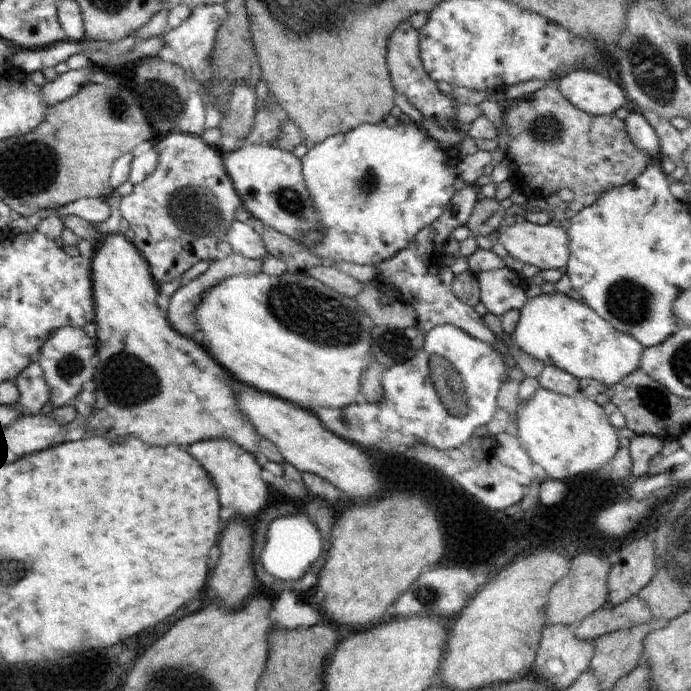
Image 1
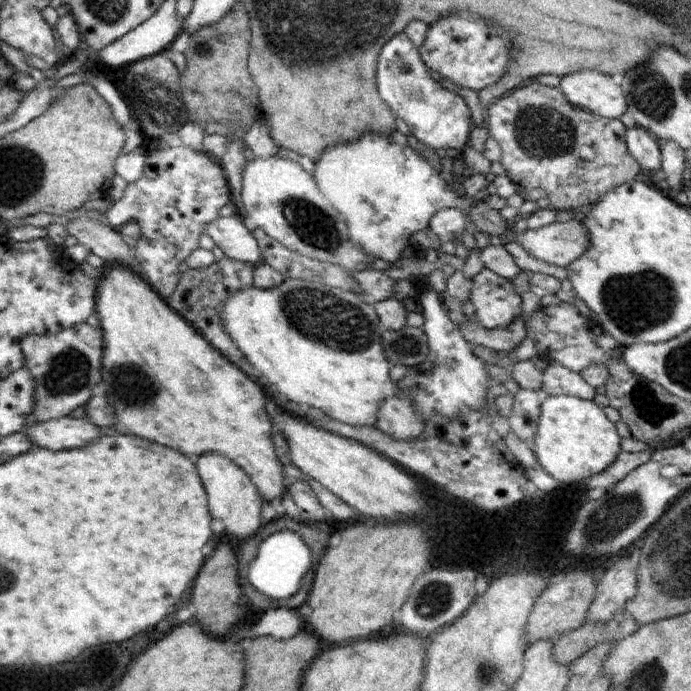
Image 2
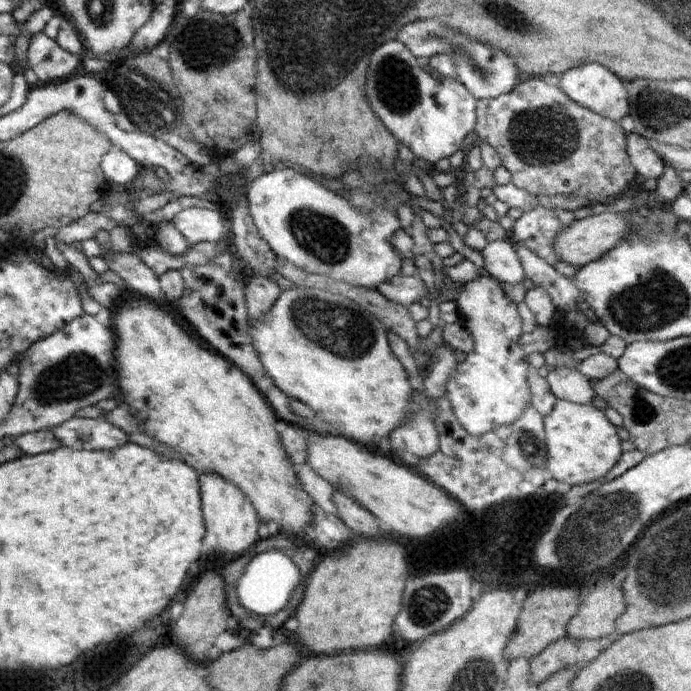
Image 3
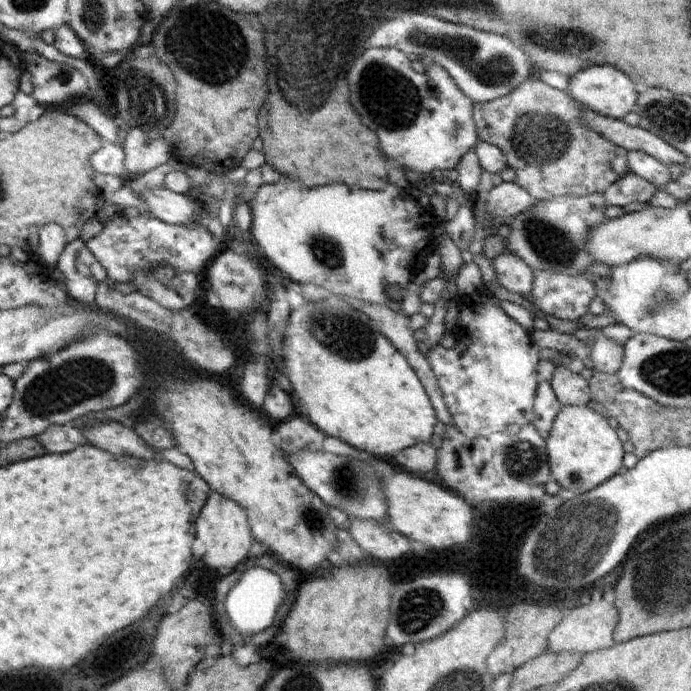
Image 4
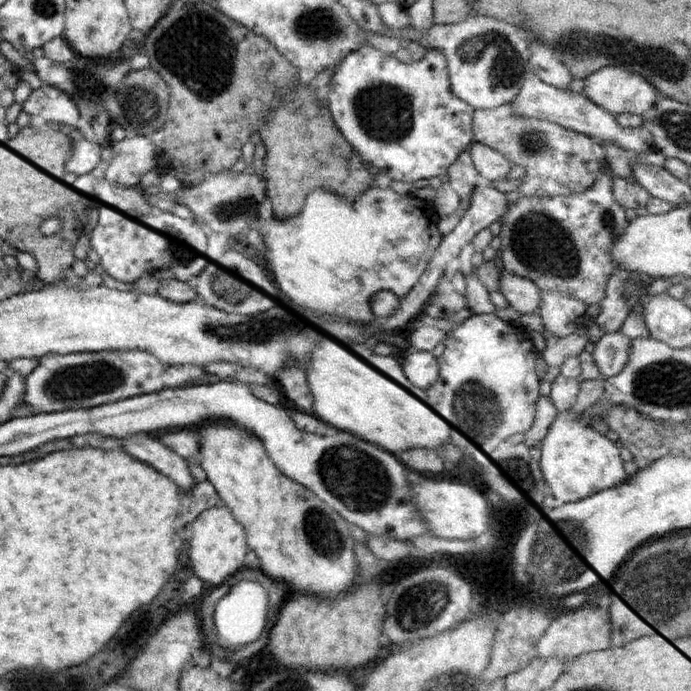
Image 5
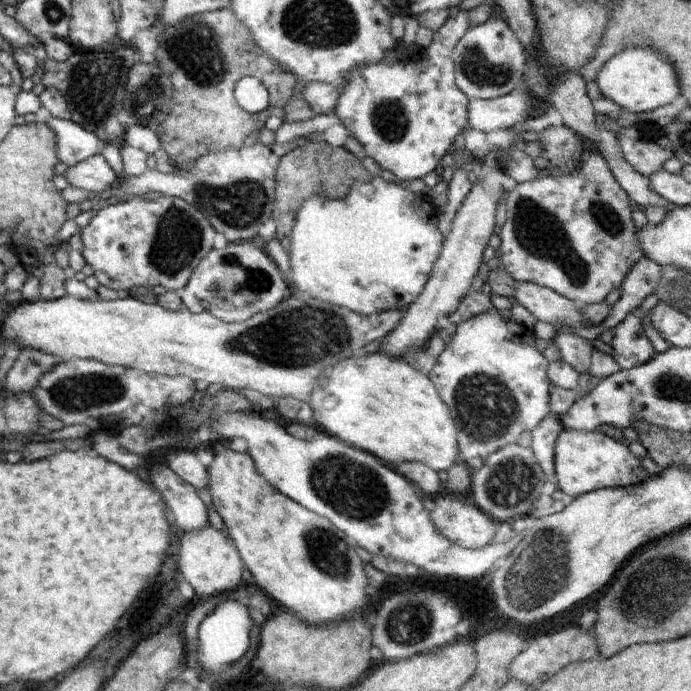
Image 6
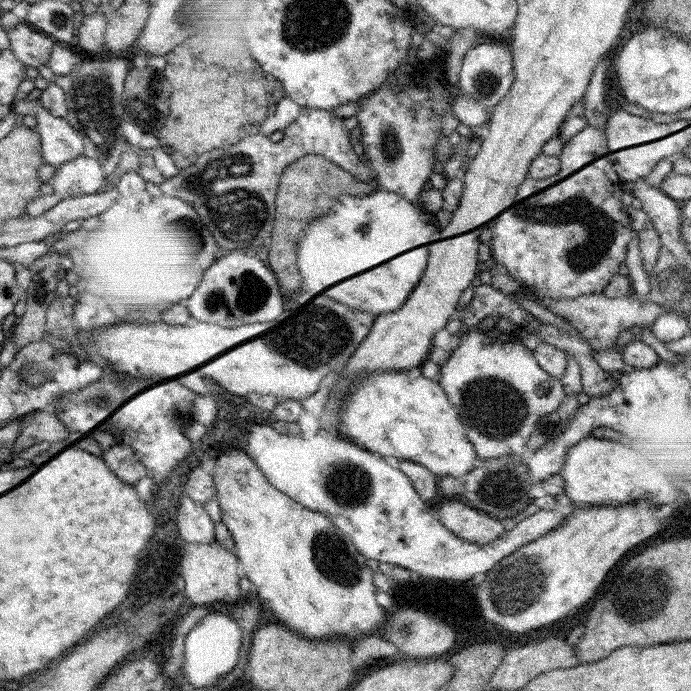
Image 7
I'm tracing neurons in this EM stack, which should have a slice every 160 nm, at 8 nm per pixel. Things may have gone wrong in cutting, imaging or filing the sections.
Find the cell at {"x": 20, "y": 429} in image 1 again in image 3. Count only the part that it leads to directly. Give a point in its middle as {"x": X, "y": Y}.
{"x": 82, "y": 434}

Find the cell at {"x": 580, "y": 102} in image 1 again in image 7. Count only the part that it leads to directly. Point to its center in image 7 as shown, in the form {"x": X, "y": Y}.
{"x": 657, "y": 69}

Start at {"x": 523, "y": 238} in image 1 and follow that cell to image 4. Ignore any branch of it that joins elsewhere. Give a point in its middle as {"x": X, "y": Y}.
{"x": 687, "y": 231}

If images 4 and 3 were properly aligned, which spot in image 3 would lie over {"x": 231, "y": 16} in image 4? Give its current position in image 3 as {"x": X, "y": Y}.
{"x": 231, "y": 16}

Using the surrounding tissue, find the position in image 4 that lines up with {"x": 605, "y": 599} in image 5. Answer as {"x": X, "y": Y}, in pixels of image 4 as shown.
{"x": 600, "y": 605}

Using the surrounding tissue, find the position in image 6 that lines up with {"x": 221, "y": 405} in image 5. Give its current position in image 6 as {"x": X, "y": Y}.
{"x": 215, "y": 412}

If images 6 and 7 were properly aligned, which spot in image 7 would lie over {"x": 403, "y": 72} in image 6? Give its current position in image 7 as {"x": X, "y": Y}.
{"x": 405, "y": 76}

